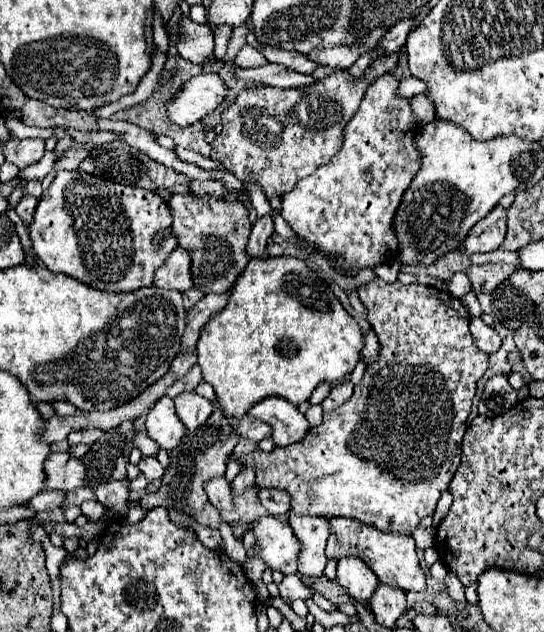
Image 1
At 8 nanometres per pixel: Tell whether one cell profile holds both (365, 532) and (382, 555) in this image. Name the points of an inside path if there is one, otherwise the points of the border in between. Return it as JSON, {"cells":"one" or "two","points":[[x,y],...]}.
{"cells":"one","points":[[373,540]]}

